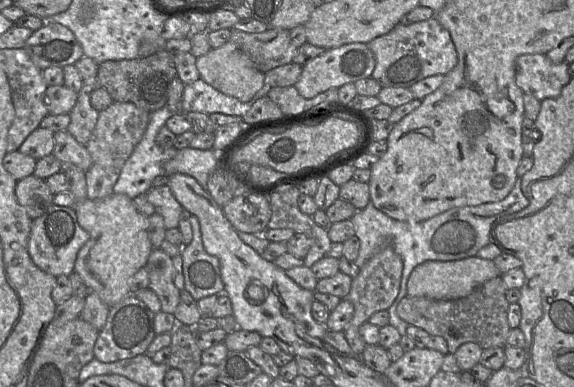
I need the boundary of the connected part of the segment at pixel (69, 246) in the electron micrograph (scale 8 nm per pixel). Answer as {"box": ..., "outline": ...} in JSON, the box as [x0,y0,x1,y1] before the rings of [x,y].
{"box":[28,205,89,277],"outline":[[[51,205],[42,216],[33,220],[28,252],[41,270],[55,277],[69,276],[74,271],[79,250],[88,240],[89,233],[79,225],[73,207]]]}

